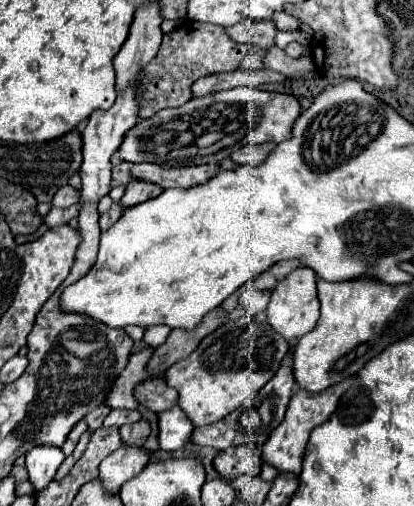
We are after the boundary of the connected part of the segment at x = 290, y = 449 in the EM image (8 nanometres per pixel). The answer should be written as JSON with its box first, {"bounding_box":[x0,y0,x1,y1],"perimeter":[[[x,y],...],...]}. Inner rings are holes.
{"bounding_box":[263,375,357,475],"perimeter":[[[353,375],[353,377],[349,377],[349,381],[341,381],[341,385],[333,385],[333,389],[325,389],[325,393],[305,393],[305,389],[297,389],[291,397],[283,423],[277,429],[273,429],[273,433],[269,435],[269,439],[263,445],[263,461],[275,465],[279,471],[291,471],[291,473],[299,475],[311,431],[329,419],[329,415],[337,409],[341,395],[355,383],[355,379],[357,377]],[[307,427],[309,427],[309,435],[307,435]]]}

